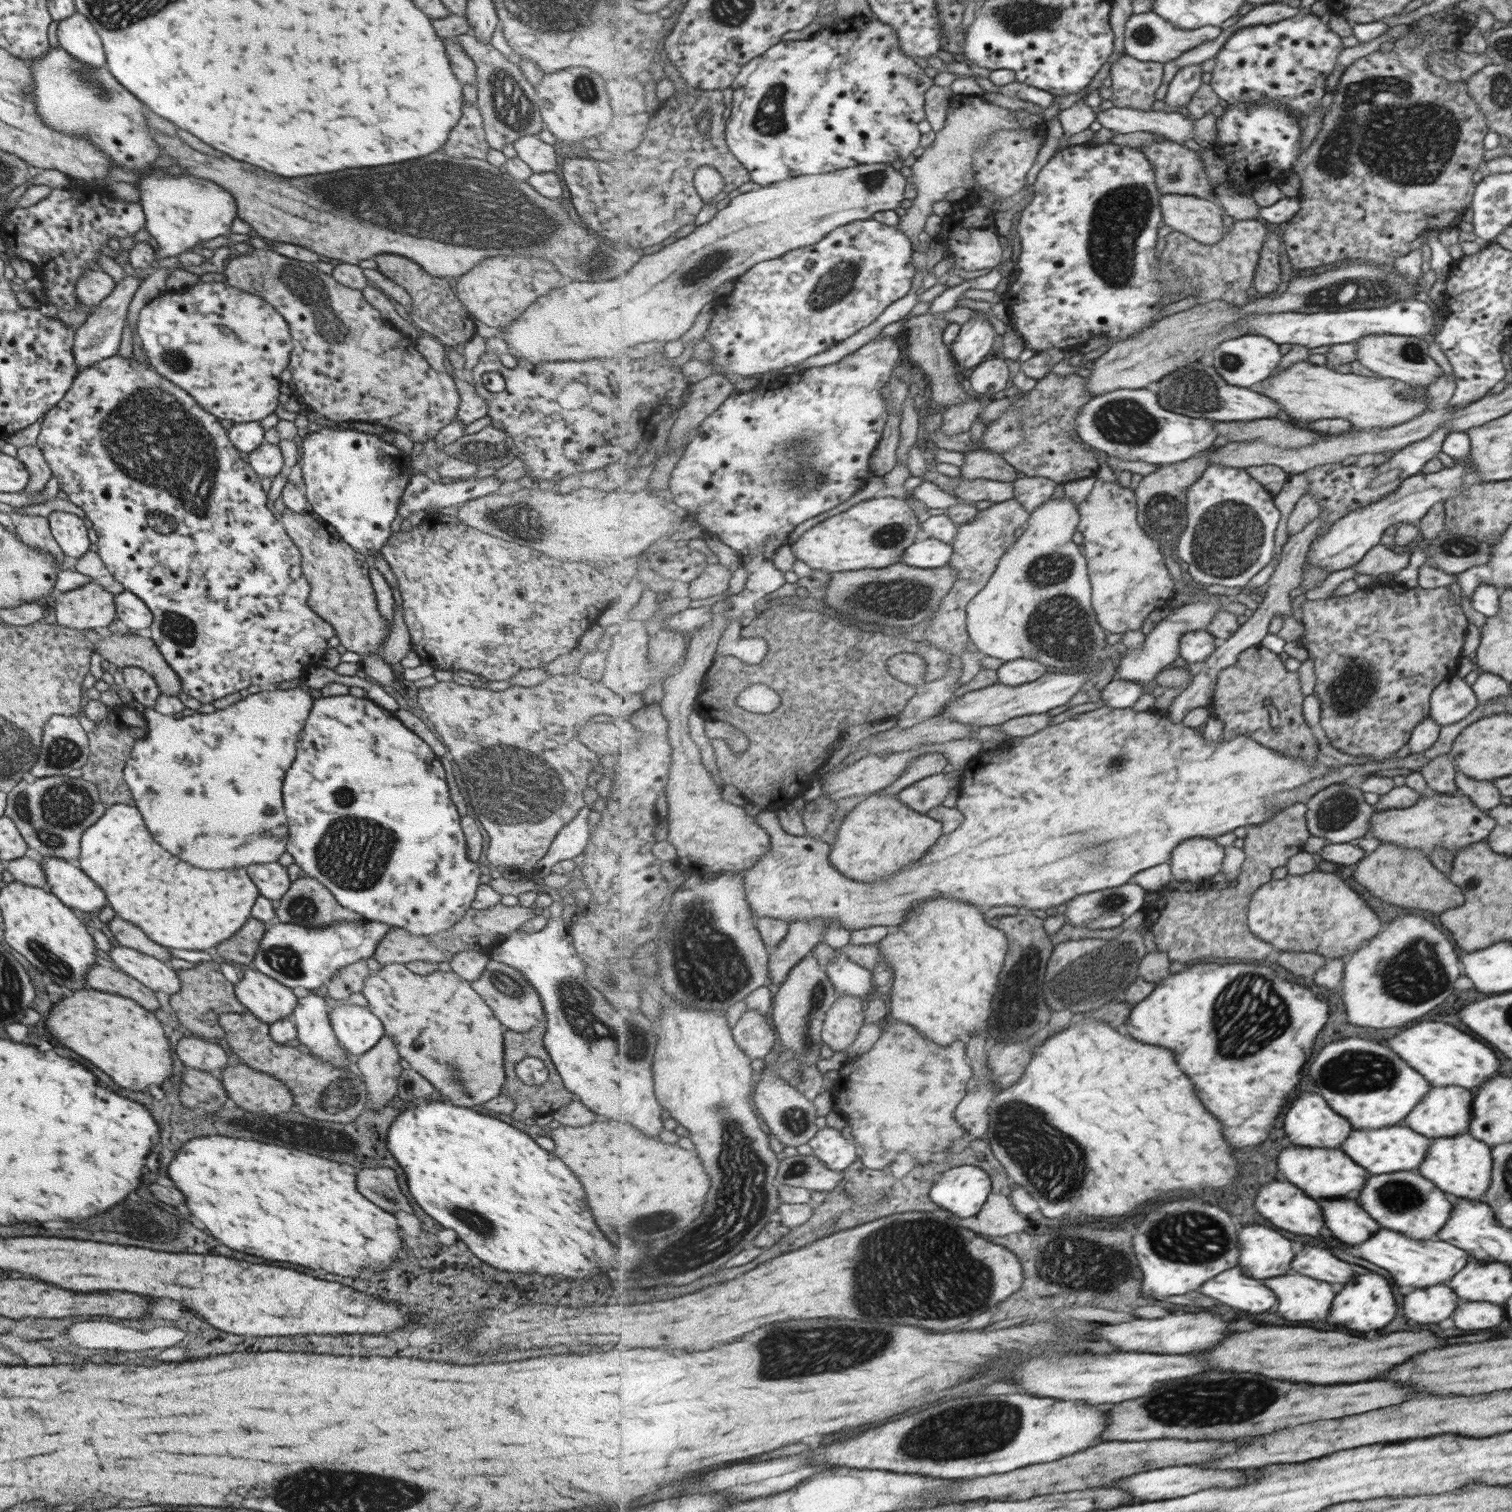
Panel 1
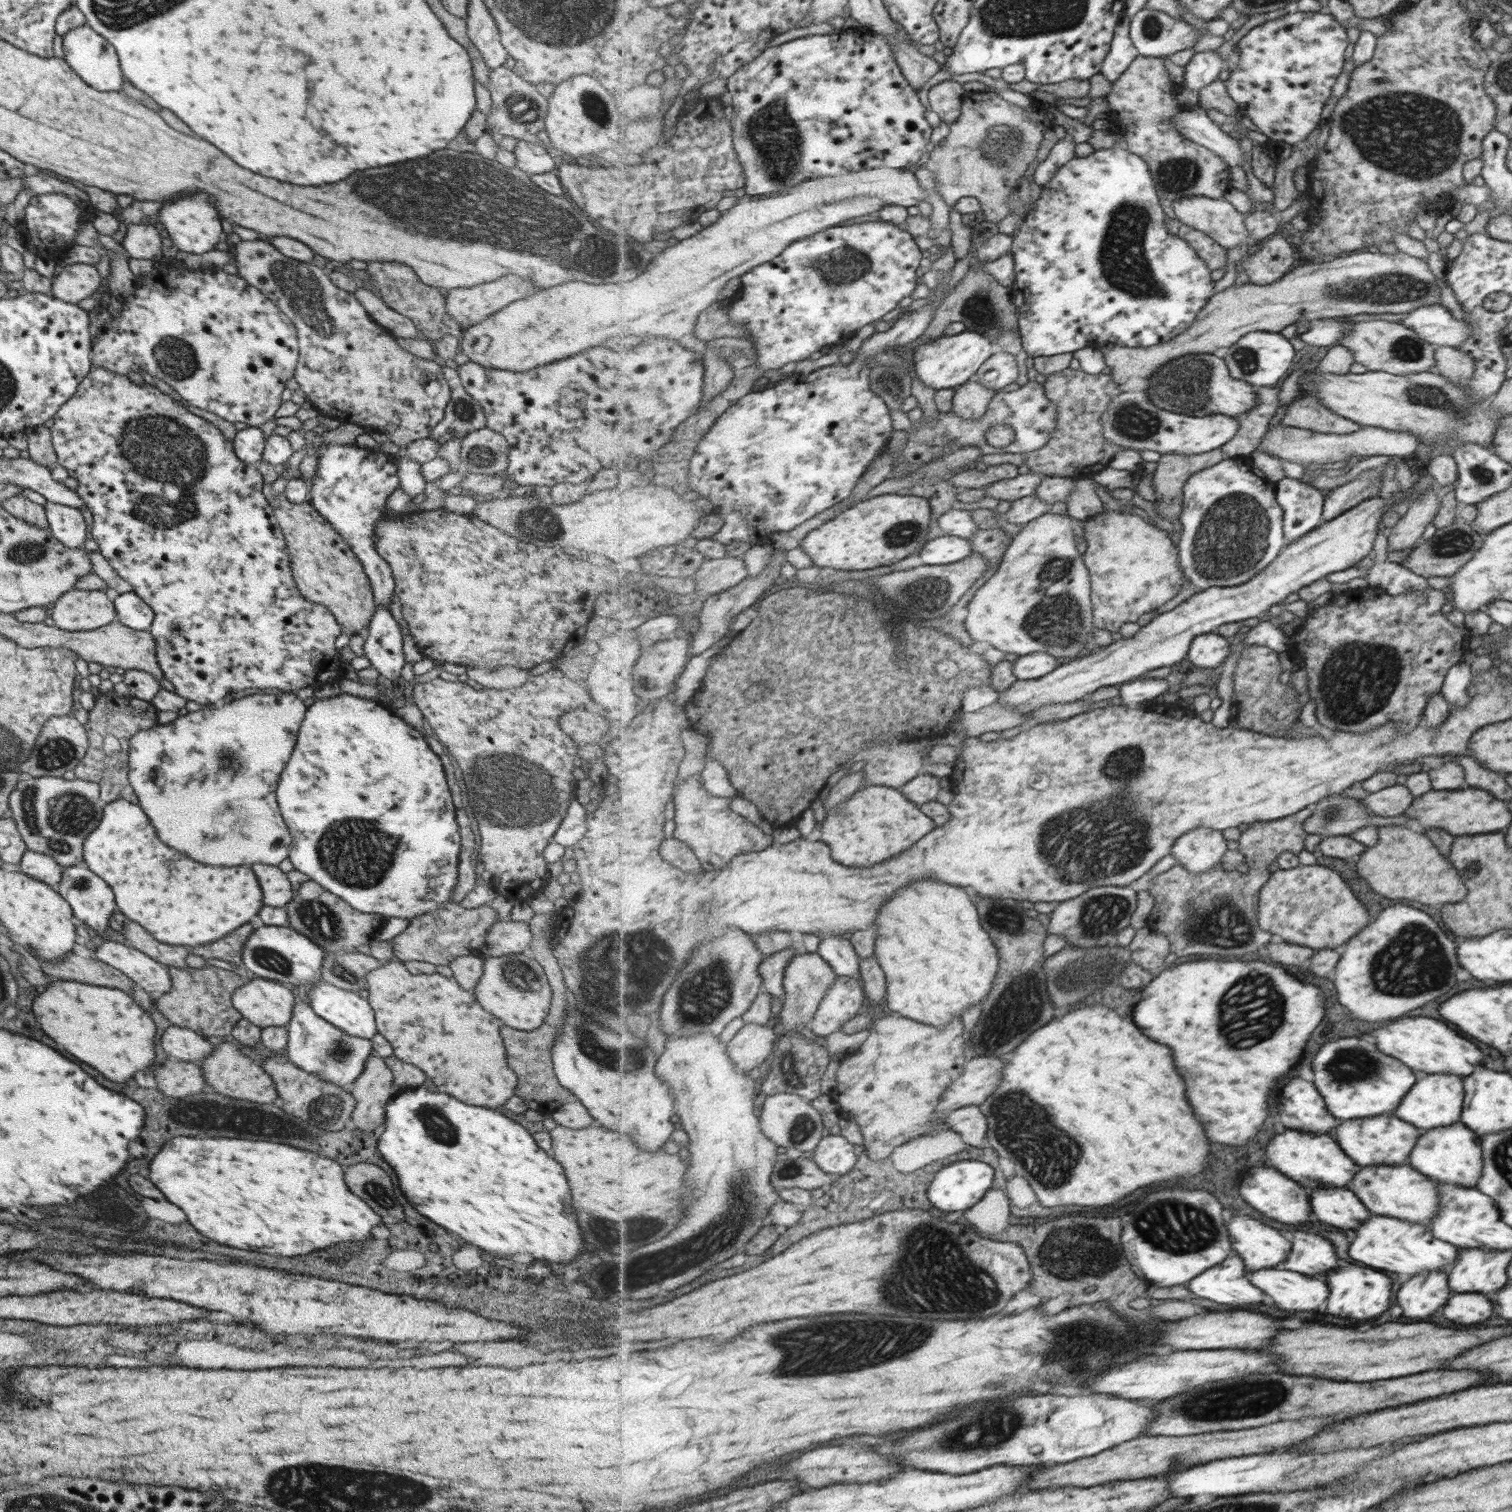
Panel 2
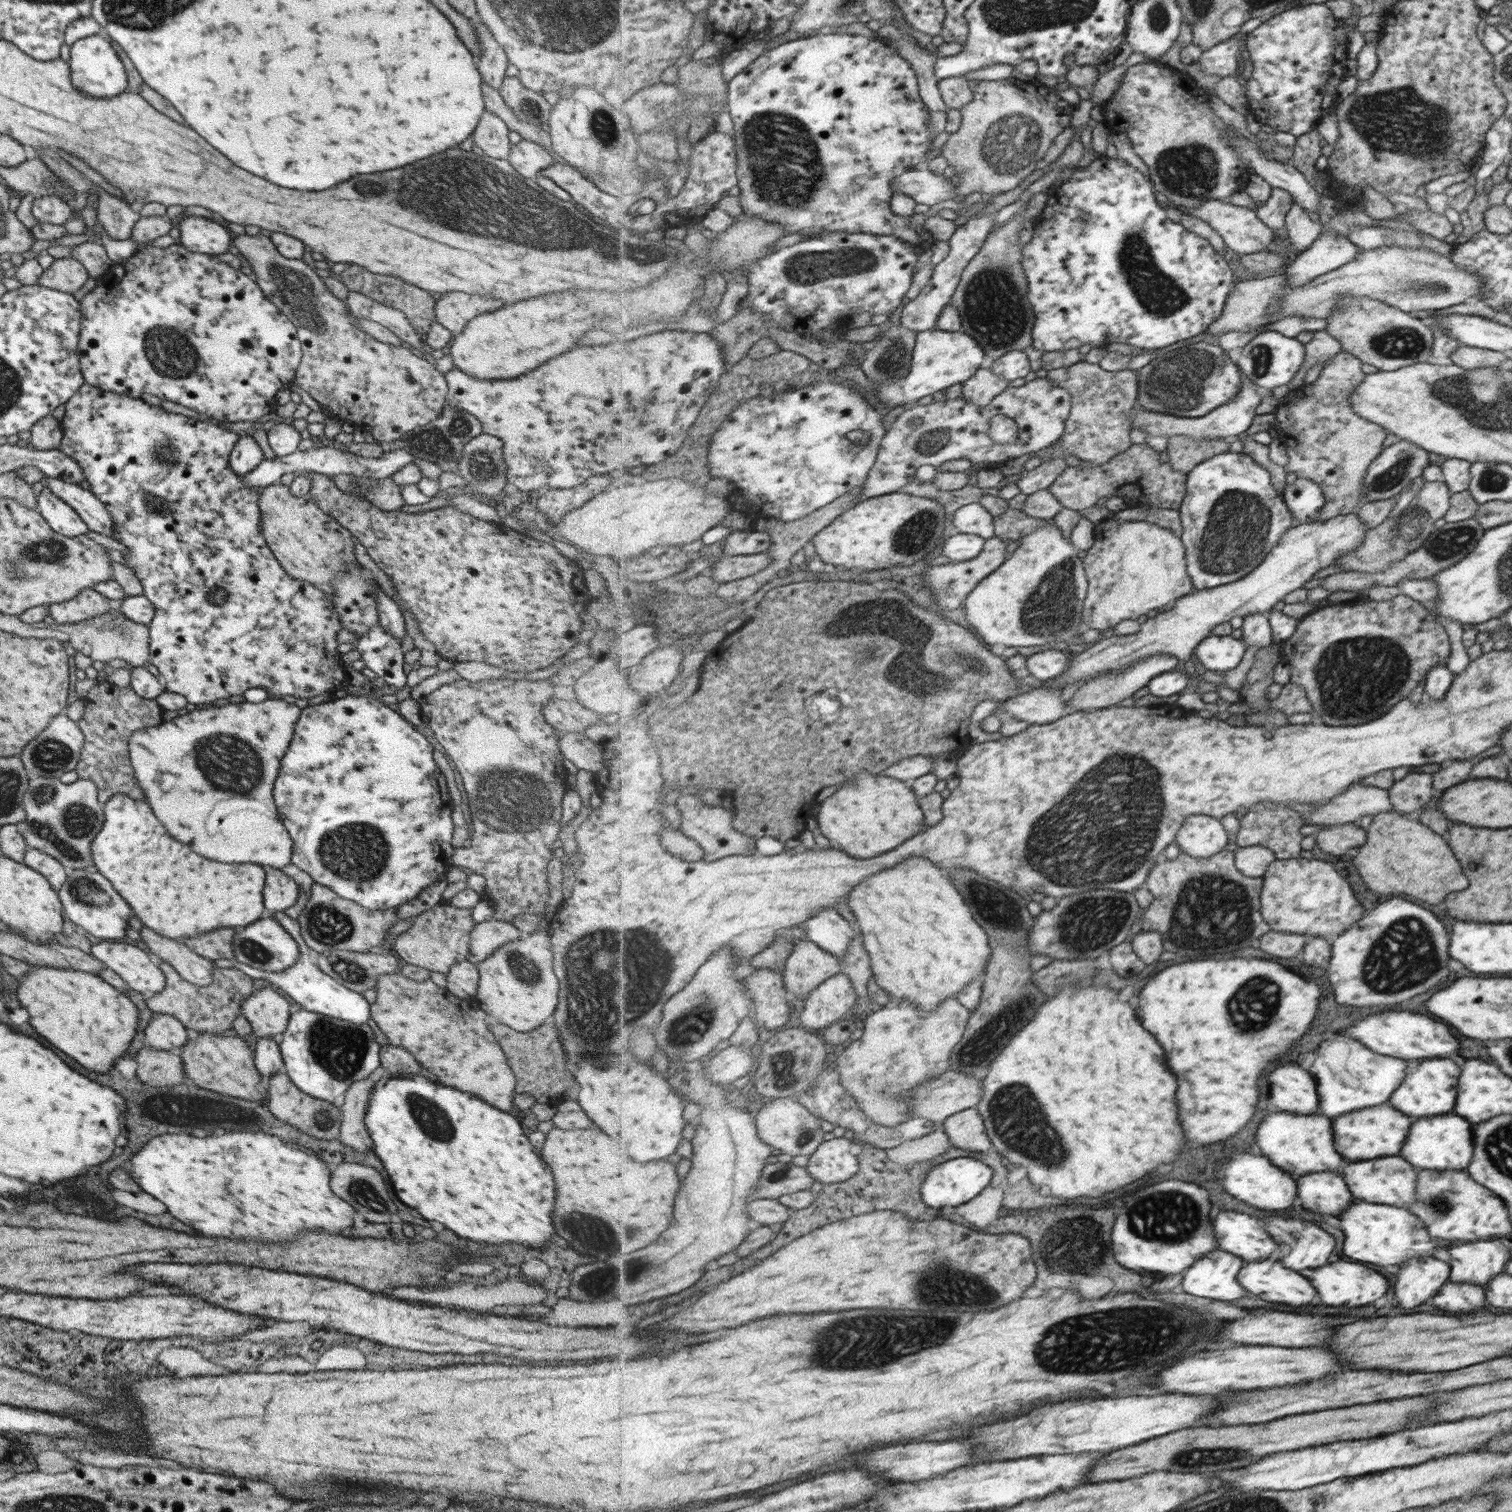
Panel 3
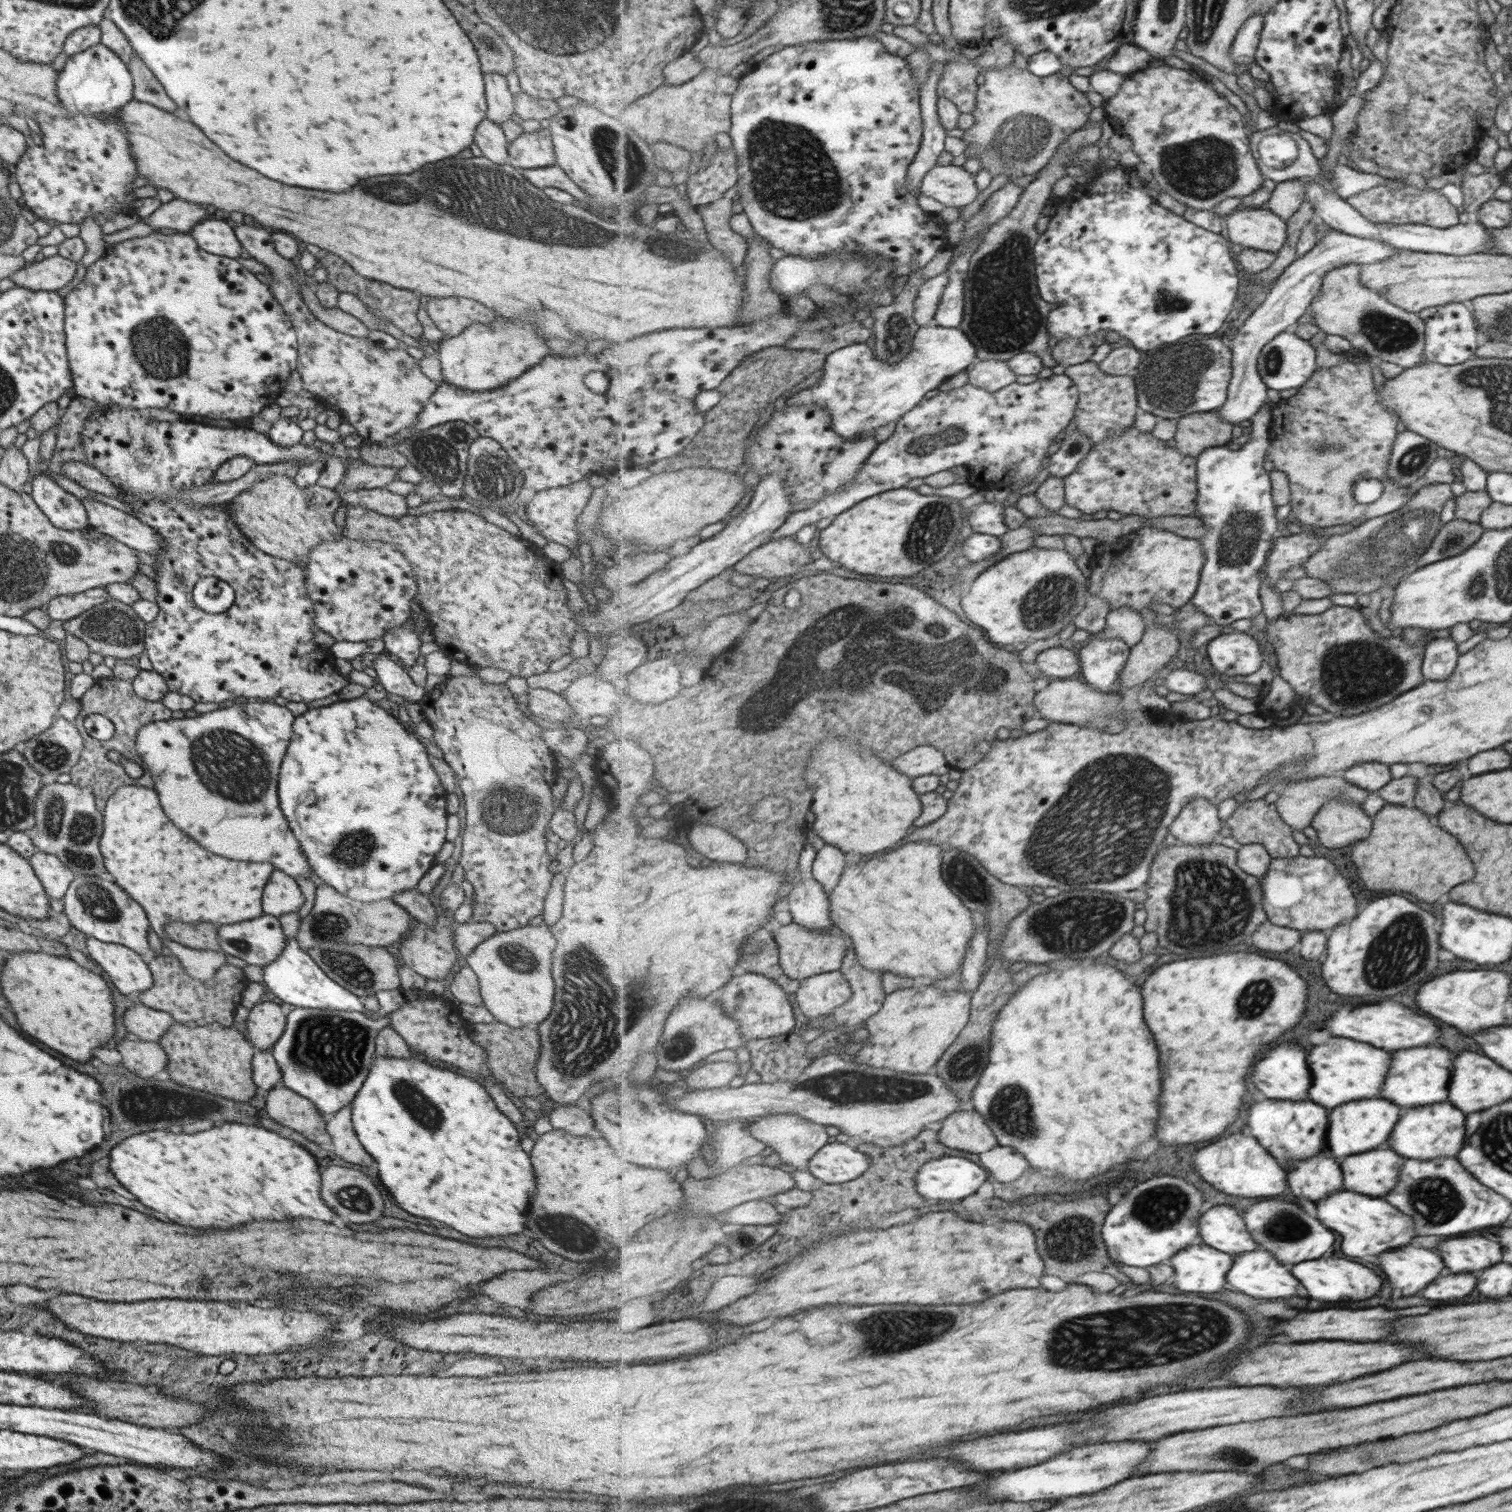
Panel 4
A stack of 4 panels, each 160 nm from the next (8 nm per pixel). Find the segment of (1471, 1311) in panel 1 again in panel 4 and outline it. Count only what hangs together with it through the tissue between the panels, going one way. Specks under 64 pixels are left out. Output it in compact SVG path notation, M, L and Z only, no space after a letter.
M1471 1272L1467 1274L1453 1274L1453 1276L1441 1276L1429 1292L1421 1292L1427 1300L1441 1300L1441 1302L1461 1302L1465 1296L1471 1294L1475 1288L1475 1276Z

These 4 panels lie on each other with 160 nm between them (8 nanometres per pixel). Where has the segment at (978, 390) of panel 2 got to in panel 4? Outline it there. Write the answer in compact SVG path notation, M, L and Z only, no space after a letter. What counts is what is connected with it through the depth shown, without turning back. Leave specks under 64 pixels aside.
M979 360L968 371L968 383L989 392L1000 392L1001 389L1017 383L1017 376L1011 371L1008 362Z

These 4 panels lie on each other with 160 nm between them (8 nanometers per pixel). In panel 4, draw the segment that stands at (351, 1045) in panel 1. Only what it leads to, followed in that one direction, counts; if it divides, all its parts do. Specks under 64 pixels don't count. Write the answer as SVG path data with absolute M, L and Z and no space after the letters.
M294 936L288 938L281 954L261 969L262 982L283 1004L291 1004L299 1008L323 1008L325 1010L347 1010L349 1012L363 1012L369 1018L382 1018L363 1008L362 1000L341 985L329 980L324 972L313 962L304 949L298 946Z

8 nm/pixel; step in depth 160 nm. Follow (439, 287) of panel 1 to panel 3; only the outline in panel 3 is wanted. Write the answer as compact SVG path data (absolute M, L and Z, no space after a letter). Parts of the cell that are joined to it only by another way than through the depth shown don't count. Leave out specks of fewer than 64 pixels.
M351 264L347 269L341 271L337 278L347 287L348 291L364 294L389 308L403 312L417 333L425 334L429 330L430 324L436 322L434 315L436 296L406 283L400 278L393 278L391 275L372 274L362 266Z

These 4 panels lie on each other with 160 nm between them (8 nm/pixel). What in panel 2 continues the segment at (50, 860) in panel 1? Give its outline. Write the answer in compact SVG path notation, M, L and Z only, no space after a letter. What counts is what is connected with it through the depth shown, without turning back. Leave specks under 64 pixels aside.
M81 862L73 867L63 867L61 880L55 891L71 908L72 916L78 918L96 938L108 927L109 917L115 910L113 894L109 886L93 876Z

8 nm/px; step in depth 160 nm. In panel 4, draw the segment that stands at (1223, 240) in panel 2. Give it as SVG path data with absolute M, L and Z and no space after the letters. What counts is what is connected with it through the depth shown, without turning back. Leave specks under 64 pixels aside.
M1242 208L1224 215L1227 234L1234 244L1267 252L1283 251L1286 221L1271 209Z

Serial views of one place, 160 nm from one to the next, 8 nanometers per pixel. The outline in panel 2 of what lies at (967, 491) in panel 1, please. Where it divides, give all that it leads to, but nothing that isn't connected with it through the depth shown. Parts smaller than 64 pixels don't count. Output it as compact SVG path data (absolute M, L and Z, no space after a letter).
M1026 473L1020 474L1017 478L1003 479L985 486L986 496L998 500L1010 500L1025 498L1034 494L1035 489L1047 474Z

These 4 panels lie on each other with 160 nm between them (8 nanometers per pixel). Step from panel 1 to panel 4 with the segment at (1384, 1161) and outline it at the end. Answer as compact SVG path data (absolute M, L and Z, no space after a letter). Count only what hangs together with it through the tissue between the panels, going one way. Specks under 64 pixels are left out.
M1379 1096L1373 1100L1361 1100L1361 1102L1357 1100L1357 1104L1341 1104L1341 1108L1333 1108L1331 1112L1327 1112L1329 1120L1326 1146L1329 1146L1332 1156L1347 1157L1381 1146L1389 1138L1400 1115L1399 1108L1391 1102Z

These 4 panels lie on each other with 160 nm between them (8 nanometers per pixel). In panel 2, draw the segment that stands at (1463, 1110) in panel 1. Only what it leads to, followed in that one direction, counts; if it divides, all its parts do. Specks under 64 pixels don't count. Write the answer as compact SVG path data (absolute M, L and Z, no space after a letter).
M1417 1074L1416 1084L1405 1095L1405 1104L1401 1104L1401 1112L1397 1112L1396 1117L1423 1130L1437 1126L1449 1127L1449 1124L1459 1122L1464 1097L1462 1079L1452 1074L1425 1074L1421 1078Z

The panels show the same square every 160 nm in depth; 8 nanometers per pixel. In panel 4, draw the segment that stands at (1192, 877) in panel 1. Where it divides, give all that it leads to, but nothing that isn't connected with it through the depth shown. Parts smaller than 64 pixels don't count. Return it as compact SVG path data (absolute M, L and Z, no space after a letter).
M1198 796L1197 804L1188 804L1184 811L1176 818L1171 826L1170 834L1182 844L1189 845L1211 845L1220 839L1221 828L1225 822L1220 817L1220 809L1204 796Z

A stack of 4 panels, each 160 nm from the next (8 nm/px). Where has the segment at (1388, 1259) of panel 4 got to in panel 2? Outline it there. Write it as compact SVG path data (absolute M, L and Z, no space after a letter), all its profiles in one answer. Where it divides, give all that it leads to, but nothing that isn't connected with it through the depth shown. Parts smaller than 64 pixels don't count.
M1420 1272L1413 1276L1413 1280L1407 1280L1397 1296L1397 1304L1403 1310L1403 1316L1423 1320L1437 1312L1447 1296L1447 1274L1445 1272Z

